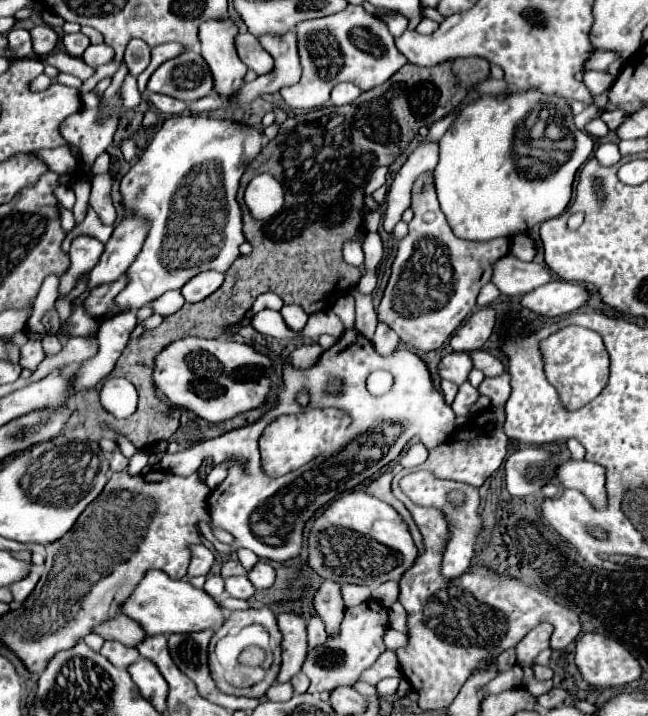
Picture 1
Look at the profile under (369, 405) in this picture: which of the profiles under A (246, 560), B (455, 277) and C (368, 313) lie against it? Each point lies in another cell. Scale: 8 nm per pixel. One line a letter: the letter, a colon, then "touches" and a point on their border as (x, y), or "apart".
A: touches (250, 550)
B: touches (407, 346)
C: touches (355, 318)

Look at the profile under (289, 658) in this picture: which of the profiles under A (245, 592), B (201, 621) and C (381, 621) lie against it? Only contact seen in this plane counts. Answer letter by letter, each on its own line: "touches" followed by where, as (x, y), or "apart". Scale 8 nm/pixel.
A: apart
B: apart
C: touches (303, 660)

